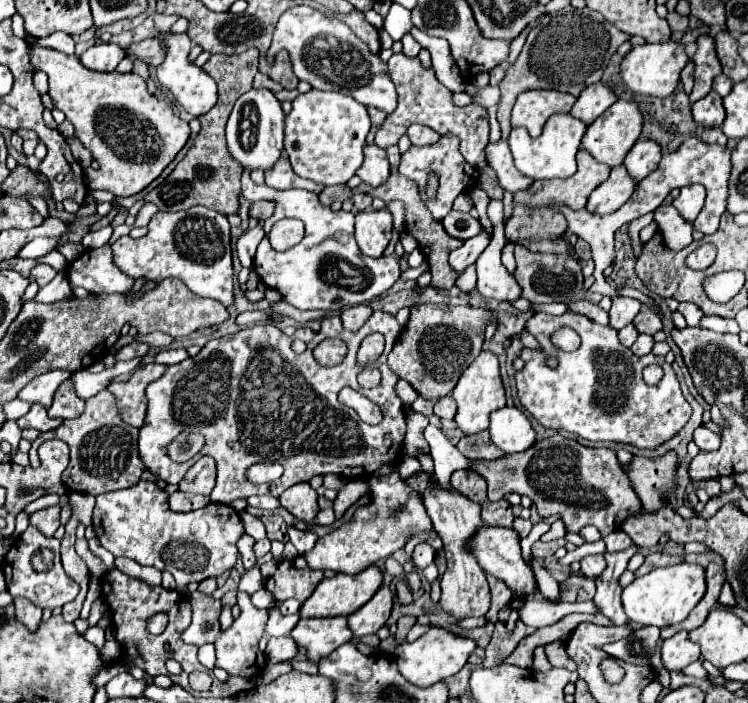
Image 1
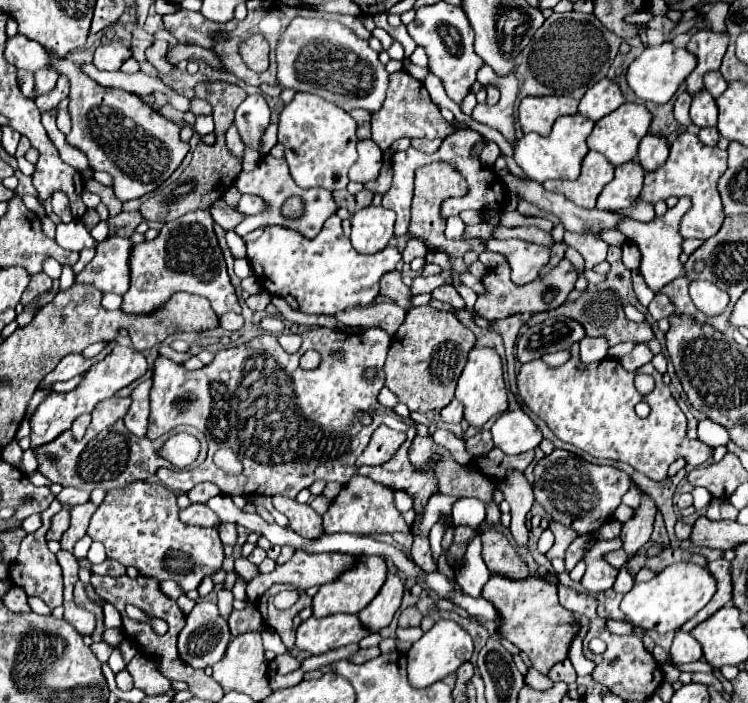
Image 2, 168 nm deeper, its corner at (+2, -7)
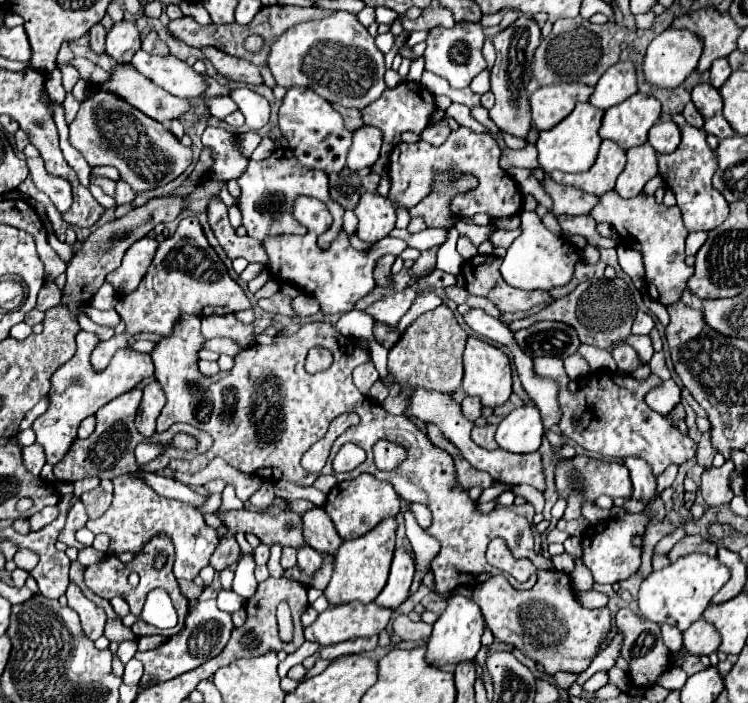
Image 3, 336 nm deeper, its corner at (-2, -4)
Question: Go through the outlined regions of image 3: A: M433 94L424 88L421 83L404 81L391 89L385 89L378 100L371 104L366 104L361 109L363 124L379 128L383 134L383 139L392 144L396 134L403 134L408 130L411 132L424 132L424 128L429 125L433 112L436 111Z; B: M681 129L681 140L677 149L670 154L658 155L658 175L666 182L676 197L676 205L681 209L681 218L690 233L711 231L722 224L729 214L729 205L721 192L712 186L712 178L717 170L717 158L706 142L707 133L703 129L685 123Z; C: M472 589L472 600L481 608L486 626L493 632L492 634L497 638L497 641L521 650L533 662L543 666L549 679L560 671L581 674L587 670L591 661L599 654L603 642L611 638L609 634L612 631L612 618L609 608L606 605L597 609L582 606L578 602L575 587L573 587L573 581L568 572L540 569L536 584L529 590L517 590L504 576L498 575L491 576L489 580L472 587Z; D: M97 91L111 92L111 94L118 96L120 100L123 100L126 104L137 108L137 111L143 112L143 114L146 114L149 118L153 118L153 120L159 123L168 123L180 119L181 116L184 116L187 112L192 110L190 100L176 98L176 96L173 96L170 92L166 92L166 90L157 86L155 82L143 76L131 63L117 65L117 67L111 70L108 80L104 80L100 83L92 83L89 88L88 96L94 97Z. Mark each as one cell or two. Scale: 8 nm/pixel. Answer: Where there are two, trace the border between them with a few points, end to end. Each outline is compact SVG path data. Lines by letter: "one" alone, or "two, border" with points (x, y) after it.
A: one
B: one
C: one
D: one

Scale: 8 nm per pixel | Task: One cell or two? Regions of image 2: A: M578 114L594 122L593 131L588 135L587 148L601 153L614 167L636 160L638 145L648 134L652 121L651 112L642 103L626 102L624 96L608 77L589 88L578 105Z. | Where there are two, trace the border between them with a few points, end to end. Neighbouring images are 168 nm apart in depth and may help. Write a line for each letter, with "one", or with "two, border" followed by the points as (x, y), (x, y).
A: two, border (626, 102), (623, 102), (594, 122)

